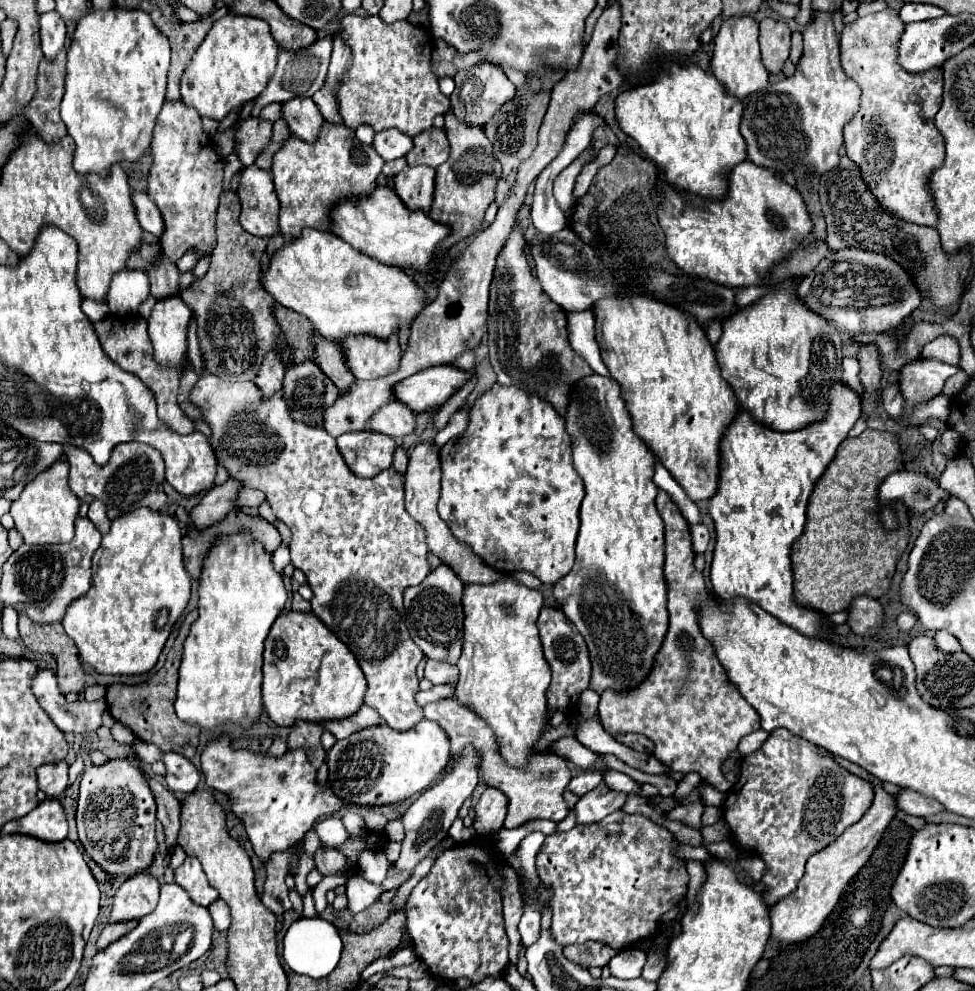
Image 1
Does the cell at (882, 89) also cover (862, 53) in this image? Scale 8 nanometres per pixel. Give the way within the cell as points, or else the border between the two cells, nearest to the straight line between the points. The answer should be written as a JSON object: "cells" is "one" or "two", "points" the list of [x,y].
{"cells":"one","points":[[878,70]]}

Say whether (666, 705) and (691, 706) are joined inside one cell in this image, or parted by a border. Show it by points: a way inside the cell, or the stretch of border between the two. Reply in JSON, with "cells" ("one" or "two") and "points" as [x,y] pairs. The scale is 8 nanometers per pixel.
{"cells":"one","points":[[678,705]]}

